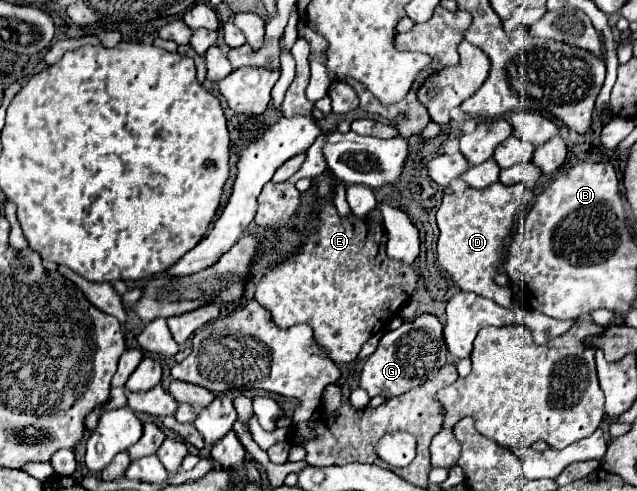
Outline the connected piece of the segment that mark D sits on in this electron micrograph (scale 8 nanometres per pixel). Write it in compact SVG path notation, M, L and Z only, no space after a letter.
M500 182L492 184L486 190L466 188L464 194L446 194L442 204L436 212L440 236L438 236L438 264L440 270L446 272L460 290L476 292L480 296L492 298L500 306L512 308L514 294L510 286L498 286L494 276L502 260L506 258L506 238L512 234L514 216L520 212L522 206L534 200L534 192L528 190L524 184L504 186Z

